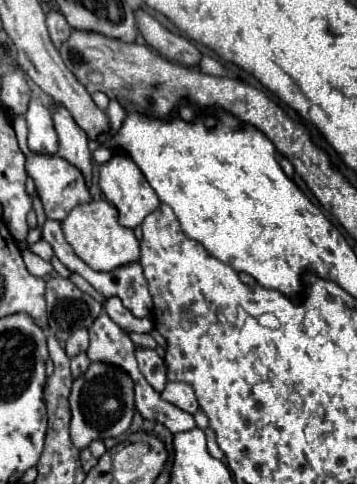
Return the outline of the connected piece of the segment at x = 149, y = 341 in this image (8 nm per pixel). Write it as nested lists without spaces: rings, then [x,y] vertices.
[[[125,331],[125,333],[131,337],[135,347],[141,347],[141,349],[155,349],[157,347],[155,339],[149,333],[133,333],[133,331]]]

